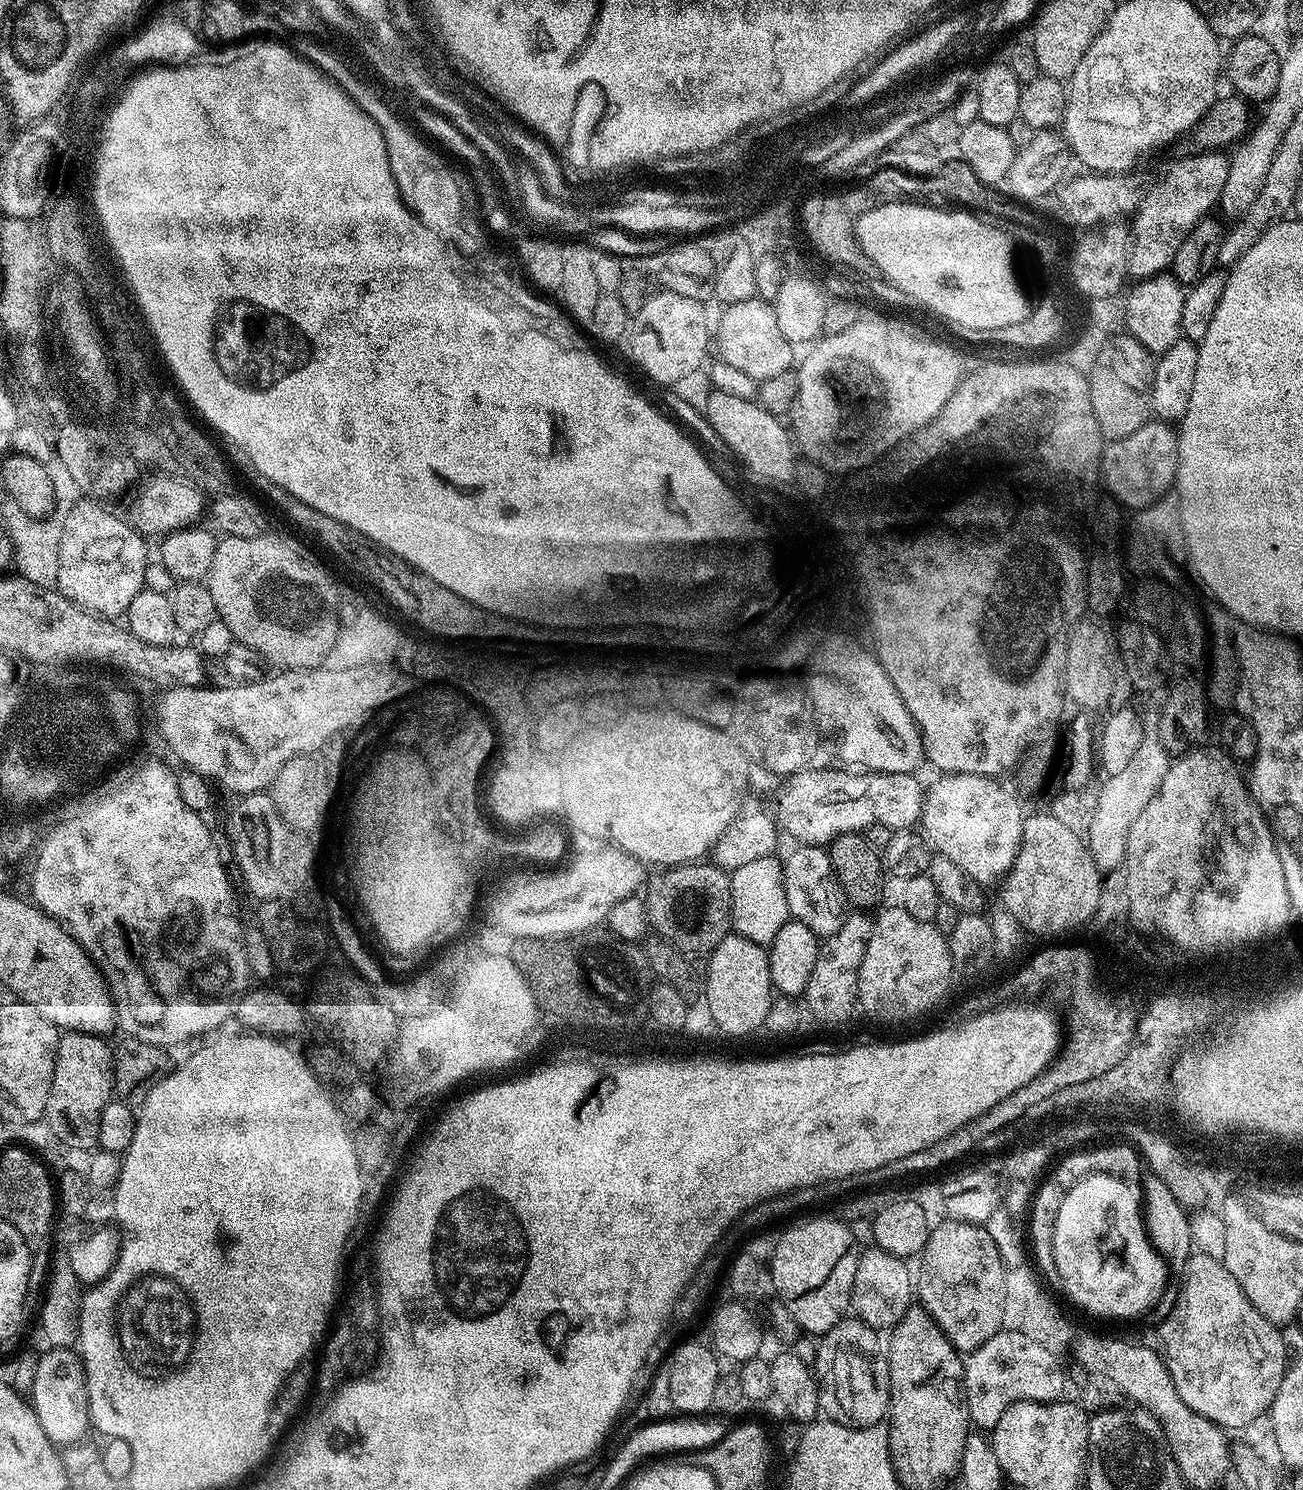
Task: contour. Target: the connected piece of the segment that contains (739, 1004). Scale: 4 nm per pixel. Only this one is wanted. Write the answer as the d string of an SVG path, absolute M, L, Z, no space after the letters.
M733 934L716 954L712 963L711 1005L716 1020L728 1032L745 1032L748 1037L763 1029L770 1014L774 989L765 945L750 942L750 938Z

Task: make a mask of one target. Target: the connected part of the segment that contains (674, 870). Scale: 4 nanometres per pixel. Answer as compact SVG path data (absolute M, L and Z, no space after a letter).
M693 862L665 867L656 877L649 879L646 884L648 896L648 923L654 929L655 935L663 933L671 936L676 943L688 948L710 948L720 940L726 927L732 927L732 877L725 869L717 868L712 862Z

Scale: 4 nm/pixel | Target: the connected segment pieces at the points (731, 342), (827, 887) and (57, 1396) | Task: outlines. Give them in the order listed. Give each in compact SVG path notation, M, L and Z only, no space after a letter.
M753 298L727 305L723 311L720 325L714 328L714 344L720 347L719 359L723 363L757 382L774 378L793 367L794 346L778 327L778 314L772 304L763 298Z
M796 846L788 857L783 857L782 863L789 917L802 922L802 926L810 926L810 930L814 930L817 938L833 936L844 921L846 897L834 874L834 866L828 857L827 847Z
M72 1348L47 1349L48 1353L42 1355L36 1362L36 1373L30 1393L30 1403L36 1412L38 1422L42 1422L42 1430L52 1439L52 1443L57 1446L72 1444L75 1440L80 1440L84 1436L84 1431L89 1431L90 1425L86 1422L86 1390L84 1386L84 1365L77 1353Z

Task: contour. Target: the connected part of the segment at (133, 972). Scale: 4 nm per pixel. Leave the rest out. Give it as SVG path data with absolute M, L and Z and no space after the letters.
M154 762L147 768L146 774L133 780L132 787L115 789L59 827L43 847L43 856L36 872L34 902L40 911L64 925L64 929L78 941L80 947L91 956L92 963L100 969L114 1005L115 1023L118 1028L120 1024L123 1035L134 1040L150 1042L165 1050L173 1050L172 1048L178 1047L179 1044L184 1044L203 1032L212 1032L219 1024L226 1023L232 1012L234 1016L238 1001L249 991L254 980L250 966L244 959L244 953L240 952L240 935L245 925L240 922L240 916L236 913L236 900L228 889L228 872L220 861L219 850L216 849L217 837L212 837L207 822L203 820L205 817L182 802L177 777L177 773L172 773L166 765Z

